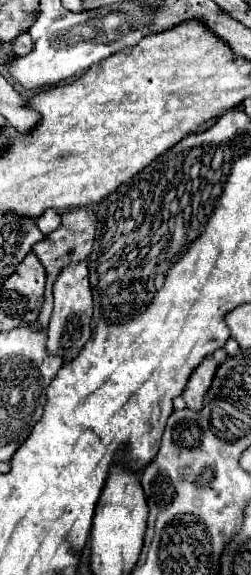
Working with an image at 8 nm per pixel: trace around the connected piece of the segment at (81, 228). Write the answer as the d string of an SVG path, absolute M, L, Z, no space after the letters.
M74 208L70 212L62 214L62 224L58 230L54 230L52 234L44 236L42 242L38 242L34 246L34 252L38 256L38 260L42 262L44 270L46 270L46 292L44 292L44 306L42 312L38 314L38 326L42 330L48 328L48 320L52 314L52 284L58 276L58 272L68 266L68 264L76 264L80 260L86 260L88 254L92 252L92 244L94 244L94 234L96 234L96 216L92 212L92 208Z

